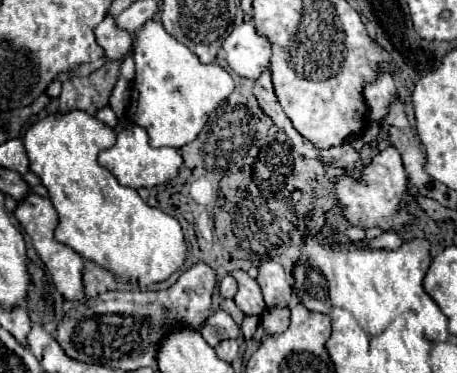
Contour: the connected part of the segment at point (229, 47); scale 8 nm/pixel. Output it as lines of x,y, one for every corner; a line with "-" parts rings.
251,22
239,24
223,42
223,52
229,68
239,76
255,80
271,58
271,44
255,34

